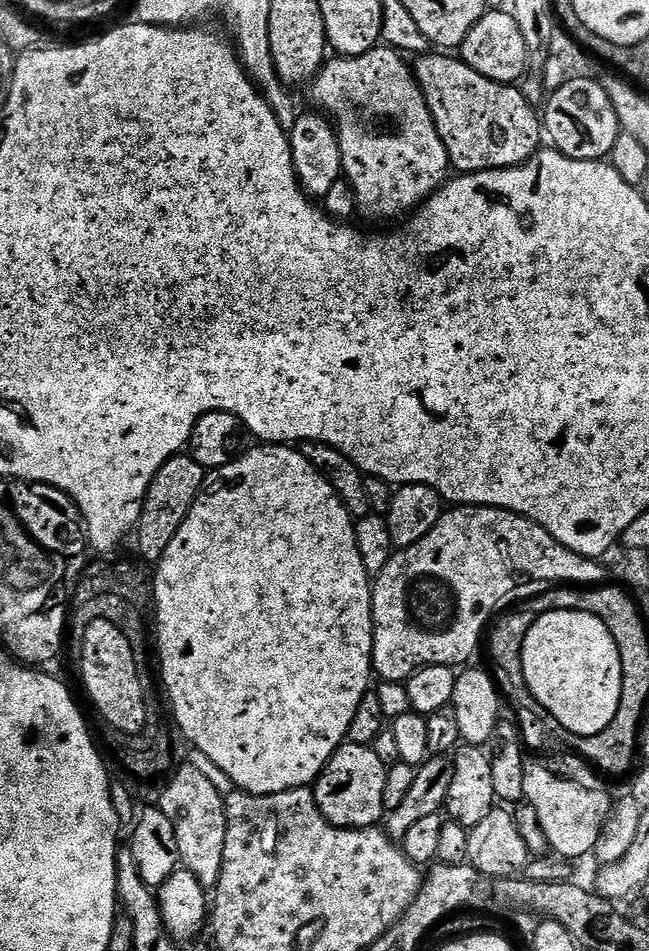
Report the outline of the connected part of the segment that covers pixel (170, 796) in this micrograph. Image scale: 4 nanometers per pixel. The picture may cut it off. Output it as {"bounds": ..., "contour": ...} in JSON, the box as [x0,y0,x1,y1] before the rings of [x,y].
{"bounds":[158,764,226,890],"contour":[[[188,764],[185,768],[177,767],[171,773],[168,785],[158,800],[158,807],[174,822],[174,834],[178,834],[178,850],[181,865],[195,874],[205,890],[215,889],[226,846],[225,797],[220,796],[216,784],[200,768]]]}

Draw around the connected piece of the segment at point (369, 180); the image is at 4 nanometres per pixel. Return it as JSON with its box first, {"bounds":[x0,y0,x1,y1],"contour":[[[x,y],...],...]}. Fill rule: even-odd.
{"bounds":[311,46,450,220],"contour":[[[377,46],[369,50],[361,56],[342,56],[332,58],[325,63],[320,69],[315,80],[311,81],[312,100],[317,104],[319,111],[332,121],[336,129],[336,137],[340,143],[342,150],[342,166],[344,167],[343,175],[351,184],[354,194],[356,195],[356,203],[361,213],[365,212],[368,216],[373,216],[376,220],[392,220],[395,216],[407,217],[409,213],[420,207],[428,197],[436,193],[450,176],[450,161],[448,159],[448,151],[442,142],[442,138],[438,134],[438,126],[434,126],[434,118],[430,112],[430,106],[426,104],[426,98],[420,89],[420,83],[416,80],[416,73],[404,60],[405,57],[399,51],[389,46]]]}

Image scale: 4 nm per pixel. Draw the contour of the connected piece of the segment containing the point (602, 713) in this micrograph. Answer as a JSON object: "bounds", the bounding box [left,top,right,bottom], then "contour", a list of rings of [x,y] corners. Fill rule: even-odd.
{"bounds":[522,612,622,736],"contour":[[[542,612],[528,624],[522,670],[534,698],[574,736],[593,736],[618,714],[622,698],[622,658],[606,626],[594,614]]]}

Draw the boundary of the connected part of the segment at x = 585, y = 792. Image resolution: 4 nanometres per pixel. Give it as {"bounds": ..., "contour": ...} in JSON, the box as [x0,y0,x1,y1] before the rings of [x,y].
{"bounds":[524,763,613,862],"contour":[[[525,763],[526,770],[524,800],[534,806],[534,811],[538,814],[538,822],[542,822],[542,830],[548,839],[549,849],[557,857],[563,857],[569,862],[576,862],[579,856],[592,854],[595,850],[595,843],[598,842],[599,835],[602,834],[603,824],[611,812],[613,797],[608,797],[600,788],[587,788],[584,784],[579,784],[576,780],[563,780],[560,776],[555,776],[548,768],[543,768],[540,764]]]}

